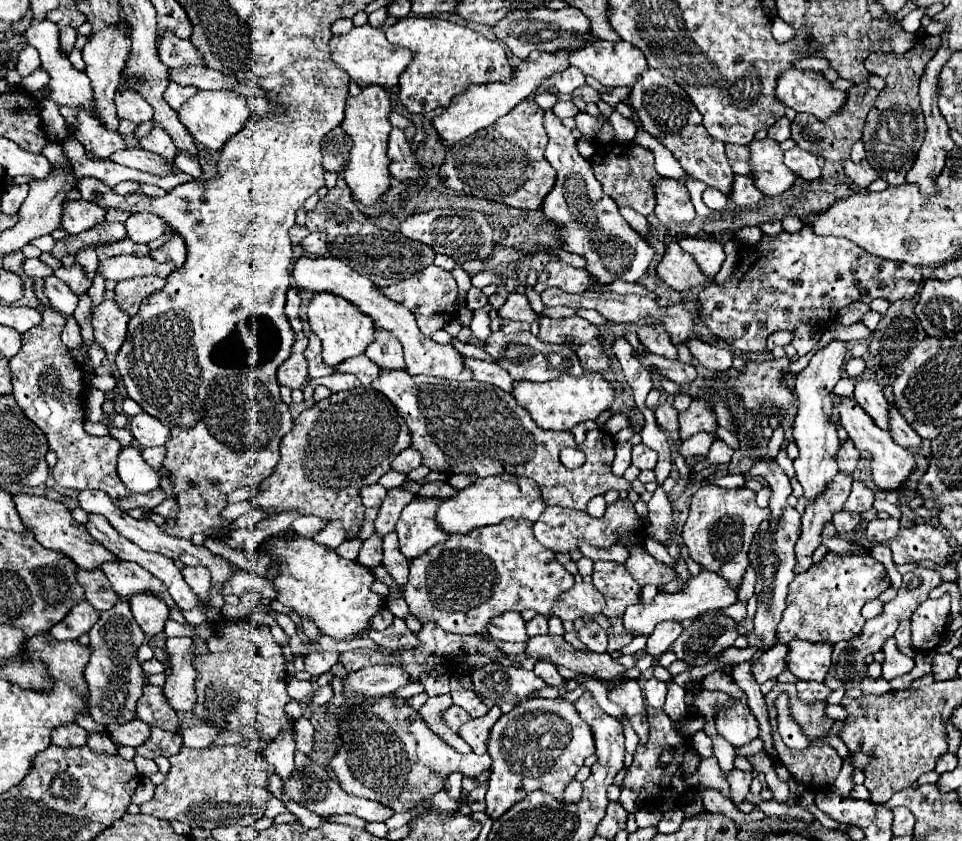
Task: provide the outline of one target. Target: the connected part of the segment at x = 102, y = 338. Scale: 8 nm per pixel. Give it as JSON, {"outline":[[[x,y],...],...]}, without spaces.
{"outline":[[[102,301],[92,311],[92,325],[94,325],[94,339],[98,345],[106,349],[108,355],[118,353],[126,339],[128,321],[124,311],[114,301]]]}

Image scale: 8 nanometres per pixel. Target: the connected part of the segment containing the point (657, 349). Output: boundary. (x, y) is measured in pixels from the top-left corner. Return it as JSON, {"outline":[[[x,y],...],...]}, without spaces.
{"outline":[[[644,325],[638,329],[638,341],[654,355],[676,359],[676,347],[668,339],[668,333],[662,325]]]}

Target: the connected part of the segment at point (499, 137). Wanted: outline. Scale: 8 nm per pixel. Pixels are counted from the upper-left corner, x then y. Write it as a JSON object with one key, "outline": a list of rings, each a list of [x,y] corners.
{"outline":[[[524,99],[514,111],[500,117],[490,127],[456,143],[440,165],[440,179],[448,189],[460,195],[474,195],[516,209],[540,209],[544,197],[556,183],[556,171],[544,159],[548,135],[542,119],[544,111],[538,103]]]}

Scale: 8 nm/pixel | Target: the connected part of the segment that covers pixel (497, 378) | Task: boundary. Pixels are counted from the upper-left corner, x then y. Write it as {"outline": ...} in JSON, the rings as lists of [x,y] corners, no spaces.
{"outline":[[[464,357],[464,367],[468,367],[472,371],[474,379],[480,381],[480,383],[496,385],[496,387],[500,387],[502,391],[508,391],[508,393],[512,391],[512,377],[498,363],[480,361],[480,359],[474,359],[474,357]]]}

